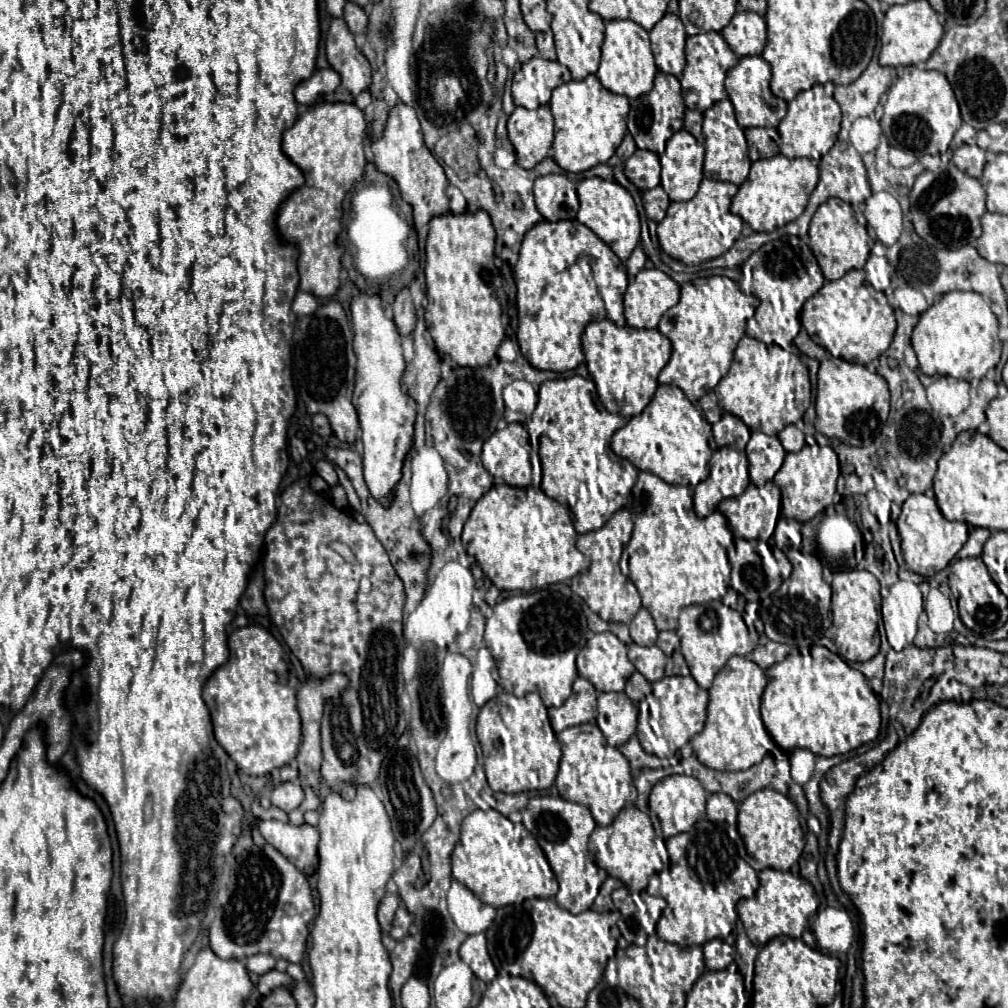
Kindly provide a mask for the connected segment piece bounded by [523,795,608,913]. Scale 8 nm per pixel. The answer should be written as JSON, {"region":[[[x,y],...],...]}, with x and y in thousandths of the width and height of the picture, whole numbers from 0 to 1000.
{"region":[[[529,791],[523,803],[519,805],[519,818],[533,832],[551,866],[551,872],[555,876],[555,886],[551,888],[551,892],[555,900],[566,906],[582,904],[588,898],[598,874],[603,869],[600,863],[590,858],[588,850],[582,844],[584,828],[592,820],[590,813],[586,811],[586,805],[580,799],[566,797],[557,791]]]}

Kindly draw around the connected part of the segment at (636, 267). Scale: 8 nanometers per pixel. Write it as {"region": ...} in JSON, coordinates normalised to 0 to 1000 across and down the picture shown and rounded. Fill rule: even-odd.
{"region":[[[630,245],[628,247],[628,251],[626,251],[626,255],[622,257],[622,273],[624,273],[624,277],[628,277],[636,267],[638,267],[638,263],[640,263],[640,251],[638,251],[638,247],[636,245]]]}

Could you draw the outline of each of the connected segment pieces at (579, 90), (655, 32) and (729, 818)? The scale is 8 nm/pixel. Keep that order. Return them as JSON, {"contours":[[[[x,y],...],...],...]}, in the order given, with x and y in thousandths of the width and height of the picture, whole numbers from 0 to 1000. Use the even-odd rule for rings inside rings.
{"contours":[[[[590,74],[578,80],[564,80],[549,88],[547,112],[551,118],[549,158],[564,172],[578,172],[594,162],[602,162],[622,130],[624,98],[602,90]]],[[[662,13],[646,31],[646,49],[650,55],[650,64],[658,72],[666,72],[672,78],[680,68],[680,27],[676,19]]],[[[707,787],[701,793],[701,813],[703,814],[729,817],[731,814],[732,800],[719,787]]]]}

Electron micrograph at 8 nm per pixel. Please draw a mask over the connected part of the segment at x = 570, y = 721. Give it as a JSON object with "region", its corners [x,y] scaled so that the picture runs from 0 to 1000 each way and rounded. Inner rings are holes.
{"region":[[[572,672],[568,678],[566,691],[557,701],[545,703],[549,725],[555,727],[568,719],[586,717],[590,713],[590,695],[592,695],[590,682],[580,672]]]}

